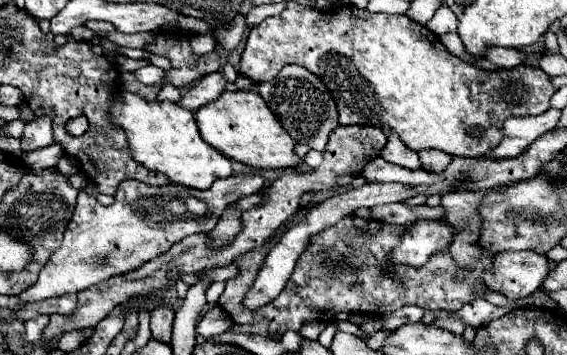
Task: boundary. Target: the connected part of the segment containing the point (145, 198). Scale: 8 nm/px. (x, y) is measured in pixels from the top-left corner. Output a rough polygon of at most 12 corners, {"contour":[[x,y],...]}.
{"contour":[[125,180],[79,192],[63,244],[19,294],[77,294],[139,268],[263,190]]}

